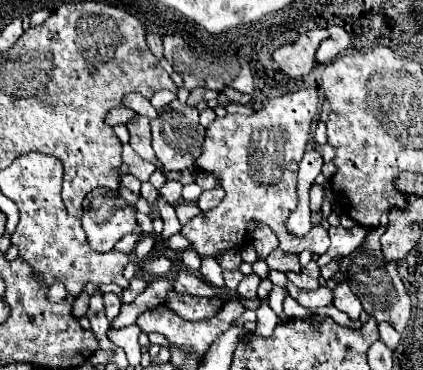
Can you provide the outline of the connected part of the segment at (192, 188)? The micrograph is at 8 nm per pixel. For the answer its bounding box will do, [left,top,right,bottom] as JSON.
[182,183,202,203]

